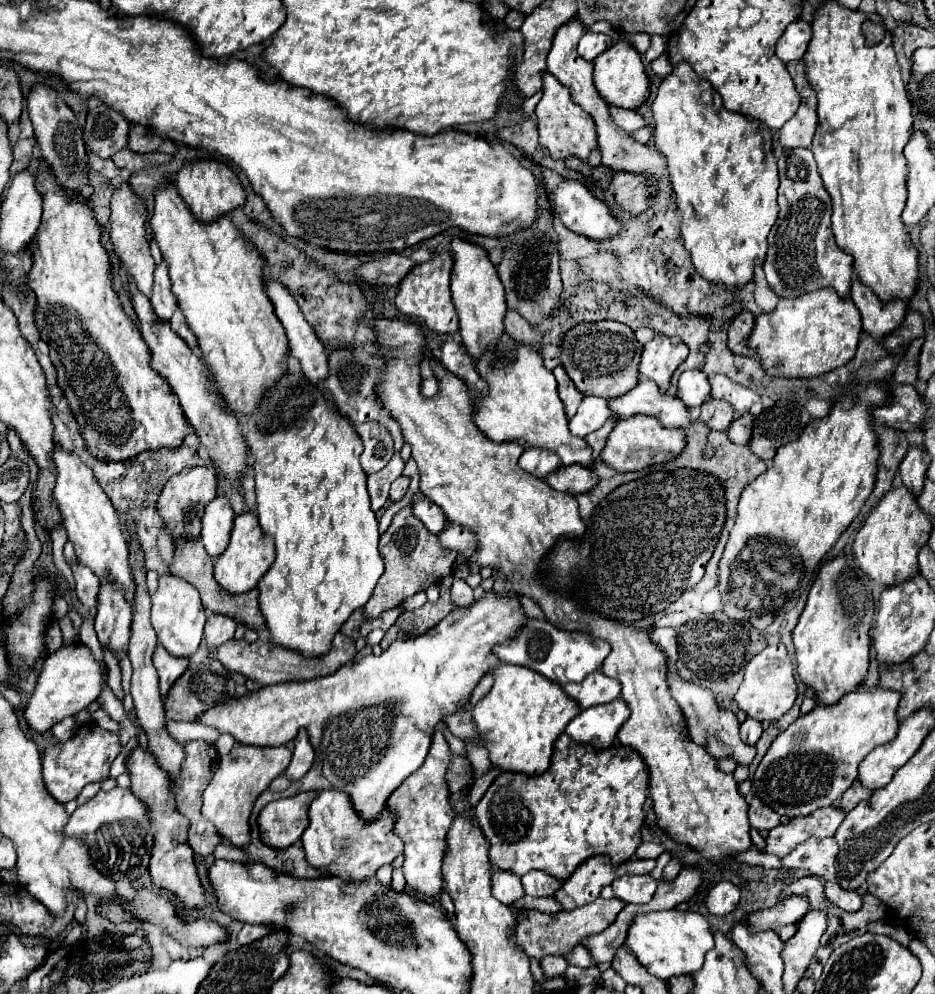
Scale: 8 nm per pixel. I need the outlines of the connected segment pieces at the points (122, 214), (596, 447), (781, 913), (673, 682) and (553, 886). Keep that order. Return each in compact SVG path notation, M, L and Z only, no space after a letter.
M120 182L120 186L114 190L112 196L112 224L110 224L110 242L114 244L114 252L118 254L122 266L126 268L126 274L130 274L136 280L136 286L140 292L150 296L152 292L152 274L154 274L154 258L150 254L150 244L146 238L146 206L140 196L132 192L128 182Z
M612 416L602 428L598 428L596 432L592 432L592 434L588 434L588 436L584 436L584 440L588 442L588 446L592 448L592 456L594 456L594 460L598 460L598 456L600 456L600 452L602 452L602 448L604 448L604 444L606 444L606 438L608 438L608 434L612 432L612 428L614 428L614 422L616 422L618 418L616 416Z
M792 894L792 896L784 898L780 904L776 904L774 908L748 916L746 922L752 932L760 932L764 928L770 930L774 926L780 928L784 924L798 924L804 918L804 914L808 914L808 912L810 912L808 898L804 894Z
M654 628L654 632L650 634L652 642L666 654L668 658L668 674L666 674L666 680L668 680L668 688L670 688L670 694L672 698L678 702L682 714L684 714L684 720L686 720L686 728L688 728L688 734L690 738L704 746L706 752L710 756L714 756L716 760L720 758L732 758L736 760L736 764L742 764L742 766L750 766L750 762L754 760L756 756L756 746L750 746L750 744L744 744L740 740L740 734L738 734L738 720L734 716L734 712L730 710L720 710L720 706L716 704L716 698L712 696L712 692L708 688L700 688L696 686L694 682L688 682L684 680L678 670L676 670L676 660L678 660L678 646L676 646L676 630L674 628Z
M528 872L522 876L522 884L528 896L554 896L556 890L564 884L564 880L556 880L554 876L548 876L546 872Z

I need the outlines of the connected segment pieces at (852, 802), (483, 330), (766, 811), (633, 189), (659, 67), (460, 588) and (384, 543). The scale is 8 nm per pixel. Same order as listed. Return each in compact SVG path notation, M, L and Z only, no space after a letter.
M854 782L842 796L840 800L840 808L844 808L844 812L850 812L852 808L856 808L862 800L866 800L870 796L870 790L860 786L860 782Z
M452 238L452 256L454 256L454 266L452 266L452 300L454 308L458 312L460 320L460 334L462 342L468 350L470 356L480 358L486 346L494 346L498 338L504 334L504 312L506 312L506 302L504 302L504 286L496 274L496 266L488 260L488 254L482 246L472 244L462 238Z
M752 796L748 798L748 818L750 818L750 826L756 828L758 832L768 832L770 828L780 824L780 816L776 812L772 812L772 808L768 808L766 804L762 804L760 798Z
M614 172L612 188L614 188L614 200L618 202L618 206L632 216L642 214L652 204L648 196L648 180L644 180L644 176Z
M660 56L658 60L654 60L654 62L652 62L652 72L654 72L656 76L660 76L660 78L668 76L668 72L672 72L672 64L670 64L668 56Z
M454 580L452 590L450 590L450 596L452 596L452 602L454 602L456 606L468 606L468 604L474 602L472 588L470 588L464 580Z
M412 504L404 506L394 516L394 520L392 520L390 528L386 530L386 534L382 534L382 538L380 538L380 556L384 558L386 570L380 576L372 598L364 606L368 618L376 618L384 610L400 606L402 600L406 600L408 596L414 596L416 592L426 590L428 586L436 584L438 580L450 576L452 568L454 568L454 560L456 560L456 552L444 548L440 544L438 536L430 534L424 528L424 524L420 524L420 520L416 520L416 516L412 514Z

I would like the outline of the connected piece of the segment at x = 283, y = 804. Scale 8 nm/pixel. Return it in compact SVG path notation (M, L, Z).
M302 792L264 806L258 816L262 842L272 848L296 844L308 826L308 806L316 796L318 792Z

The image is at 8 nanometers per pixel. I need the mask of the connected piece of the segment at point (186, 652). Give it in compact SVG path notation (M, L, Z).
M164 574L158 580L158 588L152 594L152 626L158 634L158 642L172 654L172 656L182 656L190 658L200 642L202 642L202 632L204 632L204 606L200 604L198 592L188 584L184 578L174 576L174 574Z

